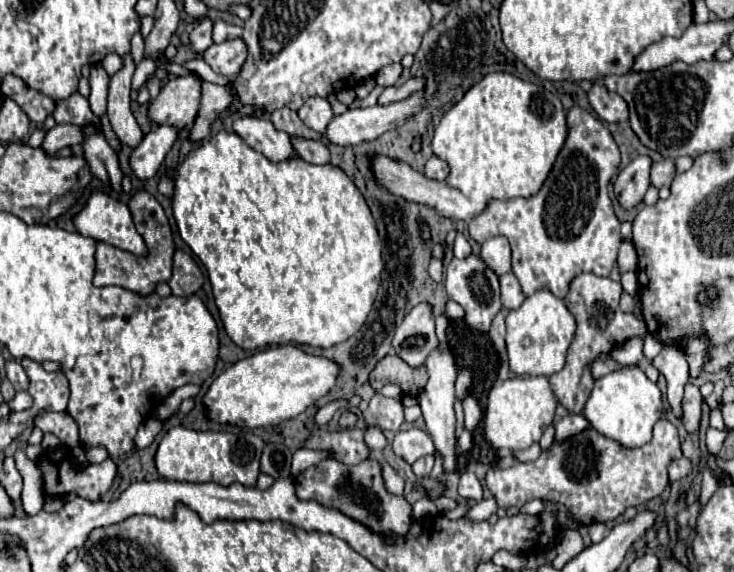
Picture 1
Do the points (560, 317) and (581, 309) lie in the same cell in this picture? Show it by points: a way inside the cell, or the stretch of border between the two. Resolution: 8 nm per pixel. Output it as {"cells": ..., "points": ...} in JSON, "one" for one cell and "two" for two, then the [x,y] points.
{"cells":"two","points":[[549,379],[553,374],[561,372],[565,367],[566,355],[569,353],[569,348],[577,331],[575,317],[565,306],[563,299]]}

